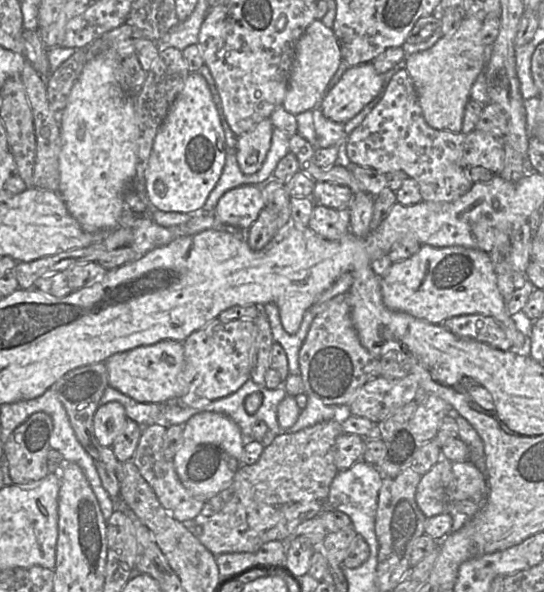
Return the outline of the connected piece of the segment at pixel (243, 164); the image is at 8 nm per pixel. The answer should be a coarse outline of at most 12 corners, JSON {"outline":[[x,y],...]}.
{"outline":[[265,119],[237,137],[235,155],[244,174],[256,173],[270,149]]}

